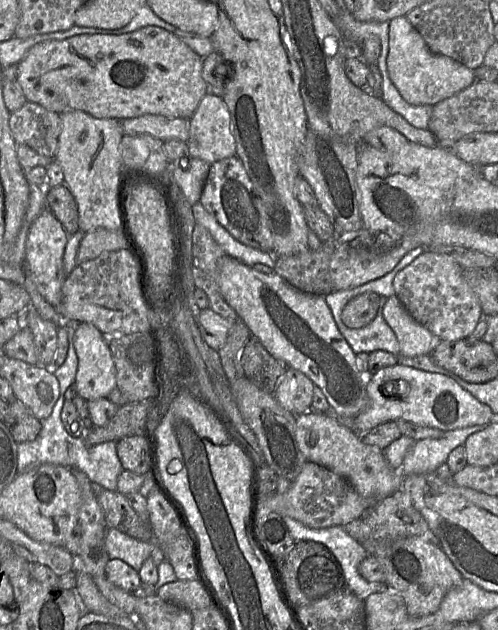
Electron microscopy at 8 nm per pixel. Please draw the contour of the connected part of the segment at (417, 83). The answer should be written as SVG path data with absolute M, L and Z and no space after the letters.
M406 16L393 18L389 22L388 73L406 102L434 106L476 82L474 70L450 57L431 52Z

